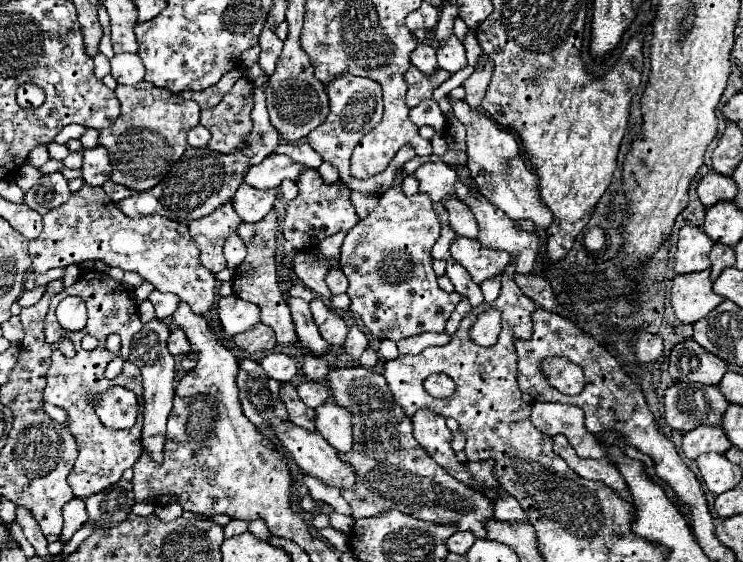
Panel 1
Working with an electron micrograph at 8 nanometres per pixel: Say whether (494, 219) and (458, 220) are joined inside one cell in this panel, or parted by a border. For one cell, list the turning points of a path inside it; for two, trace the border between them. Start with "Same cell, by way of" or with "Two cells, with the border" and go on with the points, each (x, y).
Two cells, with the border (455, 196), (461, 202), (467, 204), (473, 211), (479, 227), (477, 239)

